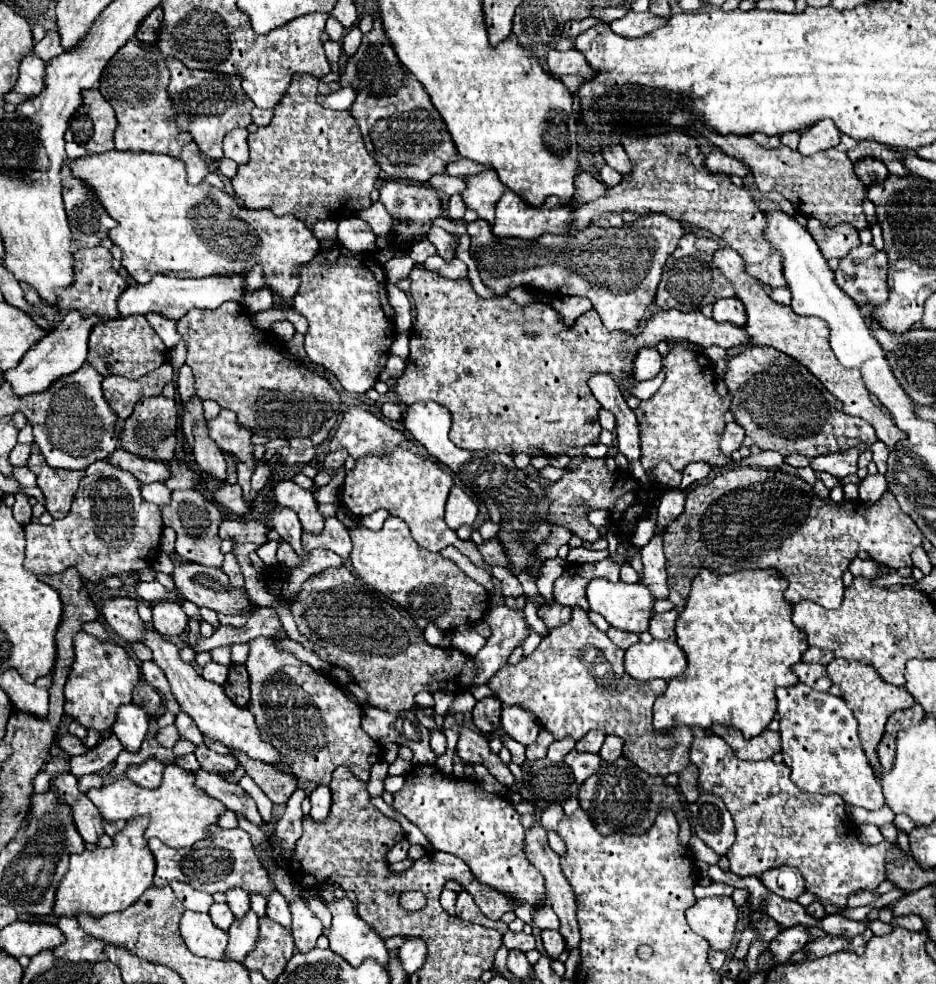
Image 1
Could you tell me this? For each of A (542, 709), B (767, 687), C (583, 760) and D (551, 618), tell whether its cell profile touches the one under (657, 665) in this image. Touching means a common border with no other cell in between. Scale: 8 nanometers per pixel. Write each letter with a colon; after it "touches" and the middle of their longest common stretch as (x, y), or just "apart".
A: touches (635, 677)
B: touches (685, 658)
C: apart
D: apart

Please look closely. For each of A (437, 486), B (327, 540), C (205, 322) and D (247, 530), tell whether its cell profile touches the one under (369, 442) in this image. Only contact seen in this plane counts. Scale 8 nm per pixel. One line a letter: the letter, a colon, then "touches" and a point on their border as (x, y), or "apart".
A: touches (381, 455)
B: apart
C: touches (338, 423)
D: apart

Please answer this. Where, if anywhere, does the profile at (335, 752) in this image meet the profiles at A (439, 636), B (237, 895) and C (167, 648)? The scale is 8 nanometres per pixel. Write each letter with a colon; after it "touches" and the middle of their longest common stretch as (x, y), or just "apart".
A: apart
B: apart
C: touches (261, 735)

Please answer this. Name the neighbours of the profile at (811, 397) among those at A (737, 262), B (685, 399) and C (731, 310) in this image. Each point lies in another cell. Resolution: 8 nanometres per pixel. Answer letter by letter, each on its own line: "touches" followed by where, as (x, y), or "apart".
A: touches (822, 385)
B: touches (730, 400)
C: apart

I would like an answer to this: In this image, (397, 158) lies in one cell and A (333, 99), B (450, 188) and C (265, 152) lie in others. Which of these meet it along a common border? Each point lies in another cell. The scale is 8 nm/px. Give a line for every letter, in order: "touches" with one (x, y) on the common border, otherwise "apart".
A: touches (354, 100)
B: touches (435, 175)
C: touches (363, 141)

